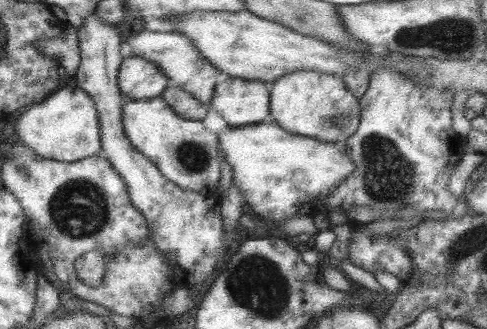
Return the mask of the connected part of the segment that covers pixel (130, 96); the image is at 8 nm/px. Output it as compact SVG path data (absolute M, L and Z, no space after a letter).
M128 54L120 64L117 82L124 99L128 100L158 98L171 84L156 64Z

